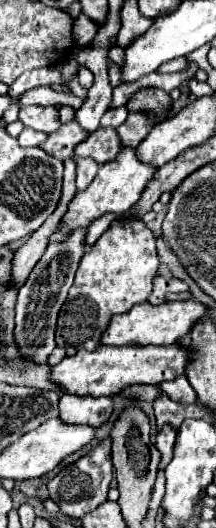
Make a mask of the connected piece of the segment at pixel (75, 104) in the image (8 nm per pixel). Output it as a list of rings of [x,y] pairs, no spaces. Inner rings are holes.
[[[36,87],[24,93],[24,97],[20,99],[20,105],[70,105],[74,111],[78,111],[82,107],[84,99],[78,99],[72,93],[56,93],[50,87]]]

